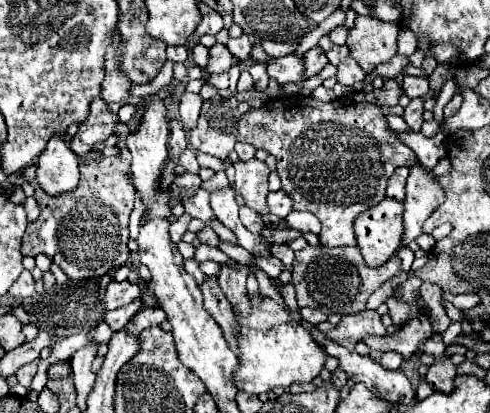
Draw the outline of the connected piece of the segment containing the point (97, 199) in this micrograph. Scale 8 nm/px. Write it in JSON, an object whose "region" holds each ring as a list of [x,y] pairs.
{"region":[[[118,121],[114,127],[114,137],[118,139],[118,155],[94,159],[88,163],[80,161],[80,183],[76,191],[68,191],[68,195],[44,195],[36,183],[36,165],[24,169],[26,179],[34,185],[34,199],[38,201],[42,213],[28,225],[24,233],[22,255],[46,255],[68,275],[68,279],[102,277],[110,269],[126,263],[130,257],[128,217],[134,207],[134,187],[128,177],[132,161],[126,147],[128,135],[128,125]]]}

